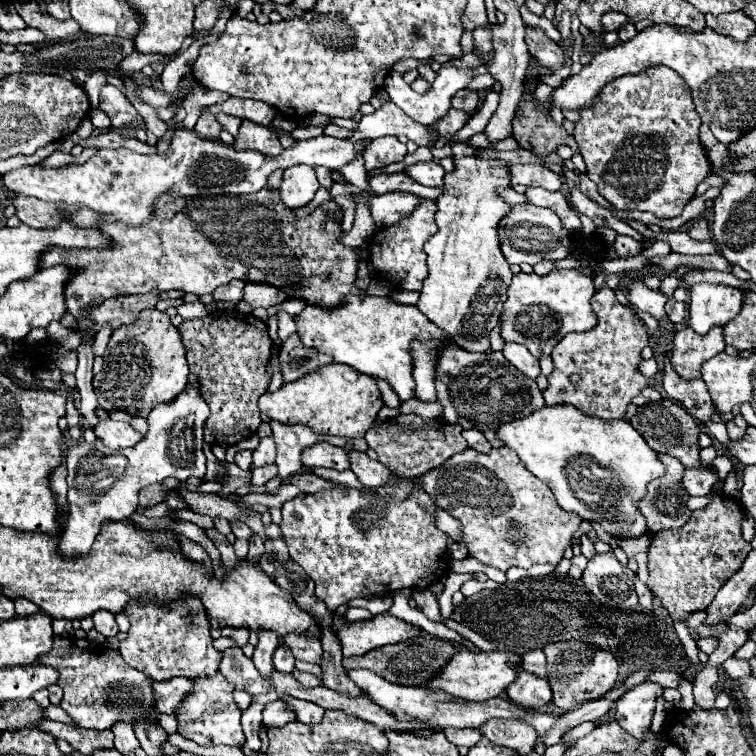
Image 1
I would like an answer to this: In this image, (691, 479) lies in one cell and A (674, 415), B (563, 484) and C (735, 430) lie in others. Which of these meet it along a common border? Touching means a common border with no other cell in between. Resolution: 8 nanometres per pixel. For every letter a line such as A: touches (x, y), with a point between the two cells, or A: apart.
A: touches (697, 463)
B: apart
C: apart

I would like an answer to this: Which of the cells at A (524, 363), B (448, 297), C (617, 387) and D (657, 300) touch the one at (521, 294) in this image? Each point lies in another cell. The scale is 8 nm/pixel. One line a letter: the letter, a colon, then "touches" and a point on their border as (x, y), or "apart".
A: touches (525, 346)
B: touches (506, 297)
C: touches (581, 331)
D: apart

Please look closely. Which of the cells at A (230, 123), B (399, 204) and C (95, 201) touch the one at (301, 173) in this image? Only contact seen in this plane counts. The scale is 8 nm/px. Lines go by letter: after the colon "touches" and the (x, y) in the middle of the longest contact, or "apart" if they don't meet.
A: apart
B: apart
C: touches (299, 164)

